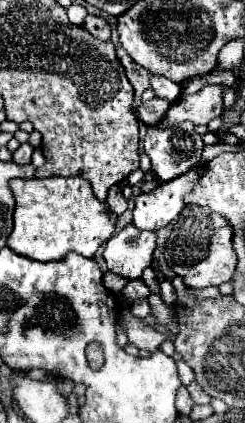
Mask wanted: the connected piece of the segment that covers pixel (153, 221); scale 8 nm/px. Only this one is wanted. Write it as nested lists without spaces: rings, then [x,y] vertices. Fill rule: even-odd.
[[[199,168],[189,170],[173,182],[159,184],[157,190],[137,196],[133,208],[133,226],[139,230],[159,230],[177,218],[185,208],[183,196],[197,180],[197,172]]]

